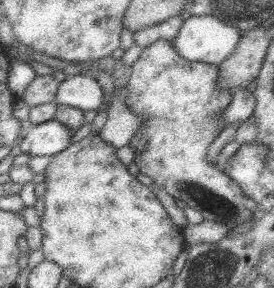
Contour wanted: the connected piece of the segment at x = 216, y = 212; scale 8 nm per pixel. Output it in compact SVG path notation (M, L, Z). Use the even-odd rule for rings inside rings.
M157 40L151 46L145 47L130 69L130 76L126 81L129 96L125 98L125 104L132 112L138 116L145 116L147 120L133 136L129 146L135 152L134 163L139 167L141 174L149 176L154 185L165 190L173 199L181 200L187 207L201 212L204 220L225 224L233 233L241 224L253 222L258 213L251 212L245 206L246 200L240 186L235 184L222 168L217 168L207 160L210 144L226 128L223 122L216 119L232 100L232 92L216 90L217 76L217 67L181 58L173 49L171 41Z

